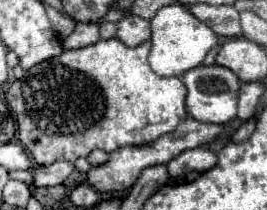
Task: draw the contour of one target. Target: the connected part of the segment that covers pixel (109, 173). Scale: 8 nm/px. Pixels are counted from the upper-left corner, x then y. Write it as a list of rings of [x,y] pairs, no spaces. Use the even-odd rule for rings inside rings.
[[[187,118],[179,124],[179,128],[171,134],[163,134],[159,136],[155,142],[151,144],[143,144],[143,146],[125,146],[125,148],[119,148],[115,152],[109,154],[109,160],[103,164],[103,166],[95,166],[87,172],[87,184],[91,184],[97,192],[103,192],[103,194],[117,194],[117,192],[127,192],[139,178],[141,170],[149,168],[149,166],[159,166],[159,164],[167,164],[171,158],[179,156],[181,152],[185,150],[191,150],[191,148],[199,148],[203,144],[209,144],[213,142],[219,134],[223,132],[223,126],[221,124],[203,124],[195,118]]]

